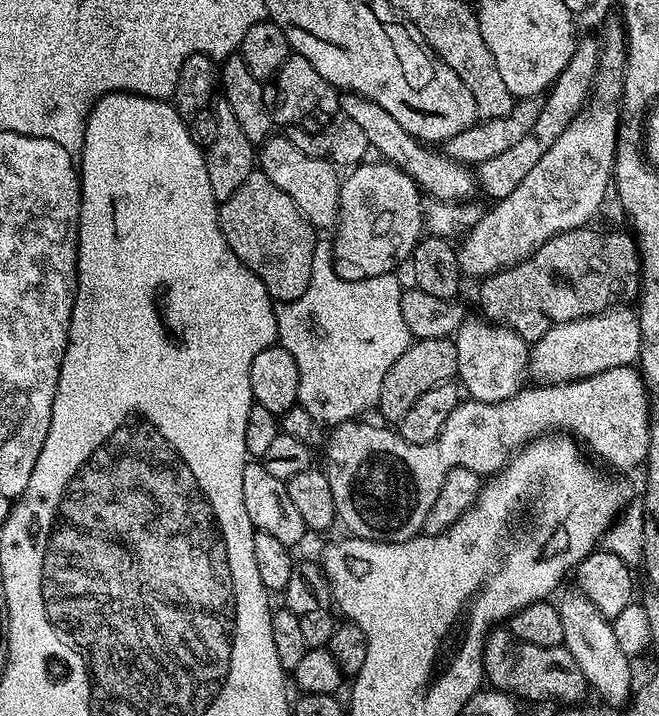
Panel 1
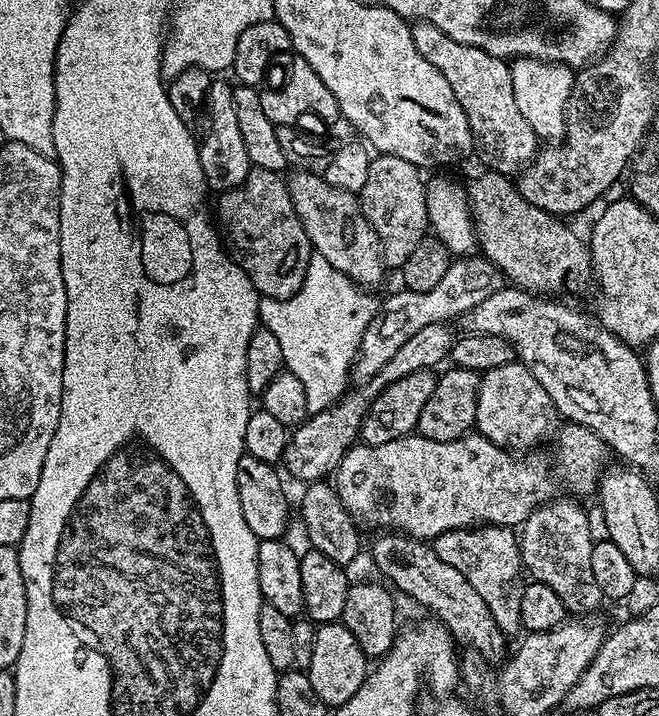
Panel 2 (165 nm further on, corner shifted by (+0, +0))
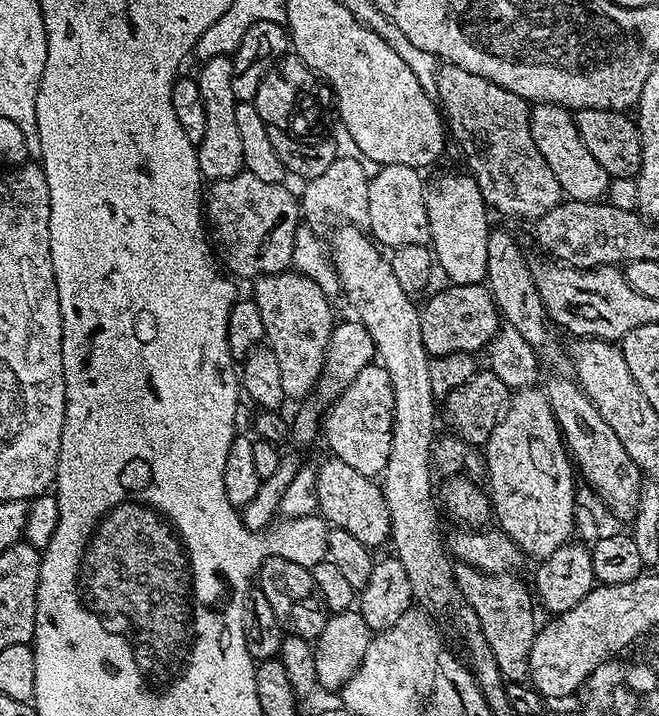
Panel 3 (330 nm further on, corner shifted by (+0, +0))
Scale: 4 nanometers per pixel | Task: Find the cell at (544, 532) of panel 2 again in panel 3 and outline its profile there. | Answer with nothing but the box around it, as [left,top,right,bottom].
[482,386,576,562]

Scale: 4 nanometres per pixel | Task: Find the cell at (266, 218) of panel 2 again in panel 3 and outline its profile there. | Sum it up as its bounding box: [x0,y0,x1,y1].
[206,171,302,278]

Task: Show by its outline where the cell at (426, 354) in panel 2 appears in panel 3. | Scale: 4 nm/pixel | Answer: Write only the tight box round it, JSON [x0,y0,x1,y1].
[420,284,502,357]

